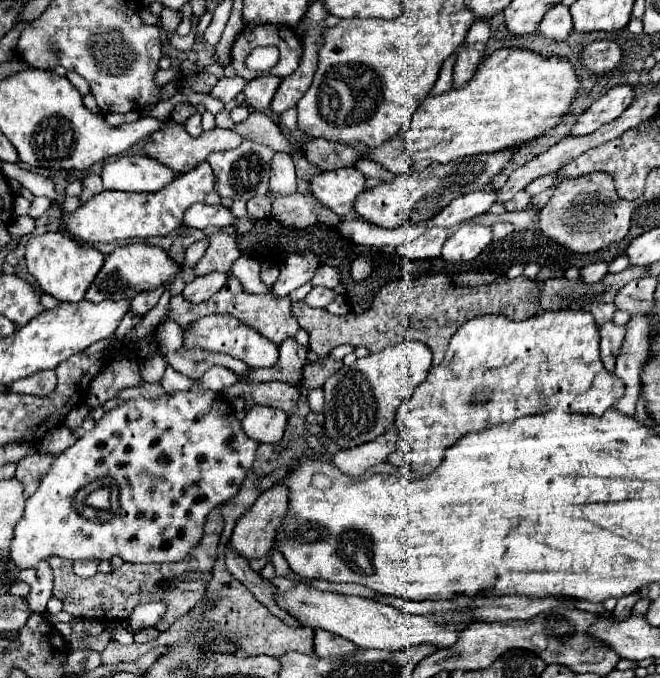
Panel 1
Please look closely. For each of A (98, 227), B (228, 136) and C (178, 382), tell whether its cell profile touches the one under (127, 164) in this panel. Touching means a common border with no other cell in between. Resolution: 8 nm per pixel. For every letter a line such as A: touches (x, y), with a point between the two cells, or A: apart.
A: touches (144, 191)
B: touches (159, 163)
C: apart

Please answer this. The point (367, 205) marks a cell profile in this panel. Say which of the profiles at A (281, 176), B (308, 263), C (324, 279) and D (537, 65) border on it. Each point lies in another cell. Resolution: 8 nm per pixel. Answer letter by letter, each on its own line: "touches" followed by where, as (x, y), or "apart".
A: apart
B: apart
C: apart
D: touches (475, 154)

